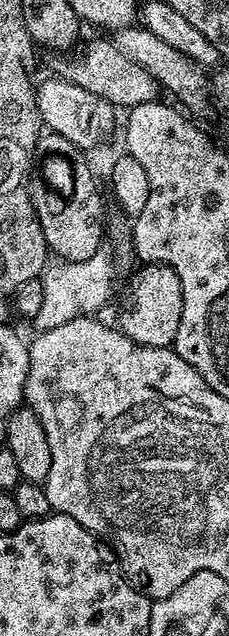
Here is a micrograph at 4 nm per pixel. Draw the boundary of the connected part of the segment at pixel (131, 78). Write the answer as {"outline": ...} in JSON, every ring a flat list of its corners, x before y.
{"outline":[[116,39,93,40,82,50,81,56,69,55,73,54,54,55,57,57,53,60,52,75,67,82,75,82,75,86,83,86,83,90,91,90,91,94,99,94,99,98,111,102,114,109,128,110,157,100,162,95,163,89,157,80,147,74,139,62,131,62,127,54,120,52]]}

